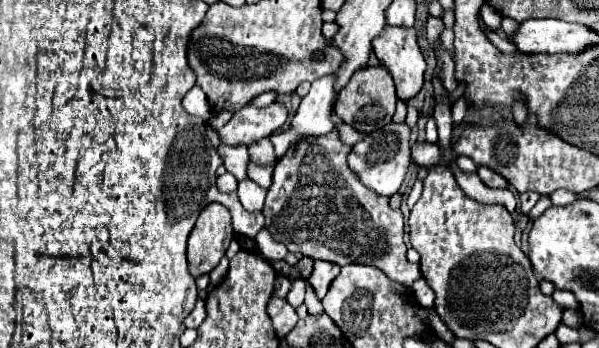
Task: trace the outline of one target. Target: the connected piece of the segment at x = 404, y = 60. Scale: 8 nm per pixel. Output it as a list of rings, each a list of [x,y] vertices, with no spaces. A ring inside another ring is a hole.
[[[387,26],[375,40],[373,52],[391,72],[399,100],[407,102],[417,96],[423,86],[425,58],[417,46],[415,28]]]

